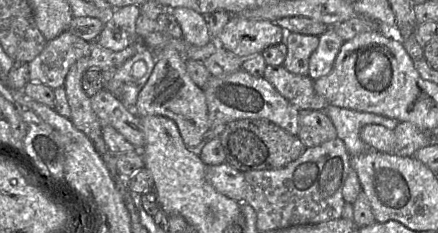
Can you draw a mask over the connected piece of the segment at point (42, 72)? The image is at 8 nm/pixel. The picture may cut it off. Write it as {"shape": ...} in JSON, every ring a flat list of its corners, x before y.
{"shape":[[69,30,47,41,44,49,29,63,30,81,53,90,64,87,66,77,77,60,87,54,91,43]]}

